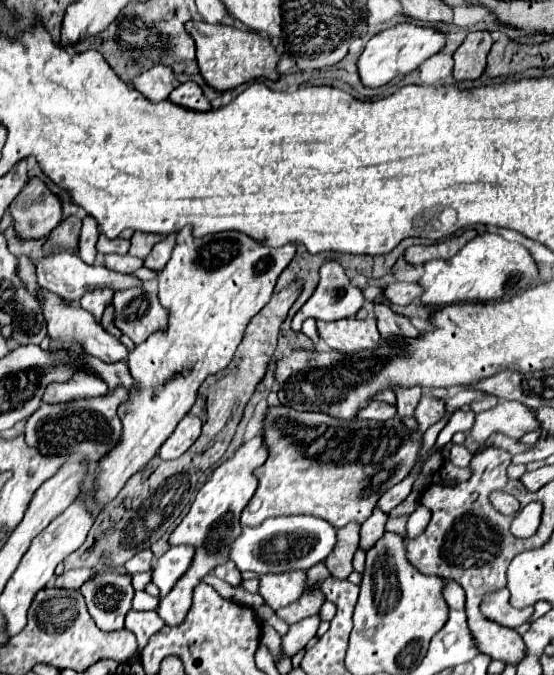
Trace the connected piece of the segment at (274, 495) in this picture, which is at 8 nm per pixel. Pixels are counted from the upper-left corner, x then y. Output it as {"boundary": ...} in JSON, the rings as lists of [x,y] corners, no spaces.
{"boundary":[[[284,405],[268,409],[264,443],[268,445],[270,455],[266,463],[254,471],[258,477],[258,489],[242,511],[240,523],[244,527],[258,527],[264,519],[280,515],[314,515],[326,519],[336,529],[342,529],[350,521],[364,523],[384,491],[400,483],[412,471],[422,447],[422,439],[412,439],[412,431],[408,431],[398,417],[388,421],[342,421],[326,413],[300,413]]]}

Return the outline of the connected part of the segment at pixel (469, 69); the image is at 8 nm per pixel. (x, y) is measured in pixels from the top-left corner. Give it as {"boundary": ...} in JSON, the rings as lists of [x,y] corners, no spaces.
{"boundary":[[[488,31],[468,33],[466,41],[454,53],[454,81],[472,81],[484,73],[486,55],[492,47],[492,37]]]}

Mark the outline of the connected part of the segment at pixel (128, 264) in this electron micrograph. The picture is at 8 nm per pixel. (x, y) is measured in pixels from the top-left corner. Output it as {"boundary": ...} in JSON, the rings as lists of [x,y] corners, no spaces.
{"boundary":[[[104,255],[104,267],[116,273],[134,273],[142,267],[142,261],[132,255]]]}

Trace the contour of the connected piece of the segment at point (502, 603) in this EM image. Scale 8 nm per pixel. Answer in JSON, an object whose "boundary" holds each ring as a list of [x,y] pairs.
{"boundary":[[[508,589],[488,593],[480,603],[480,611],[488,621],[494,621],[502,627],[514,629],[528,621],[528,617],[532,615],[532,607],[526,607],[520,611],[520,609],[514,609],[508,599],[510,599]]]}

